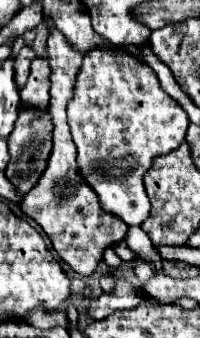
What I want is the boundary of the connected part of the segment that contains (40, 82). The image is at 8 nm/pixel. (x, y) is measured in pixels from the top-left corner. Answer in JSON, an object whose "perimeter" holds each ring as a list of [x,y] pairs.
{"perimeter":[[[37,56],[33,60],[31,74],[29,74],[27,84],[19,90],[19,96],[21,96],[21,104],[23,106],[33,108],[37,112],[43,112],[47,108],[47,102],[49,102],[49,86],[51,86],[49,76],[51,76],[51,68],[49,68],[47,58]]]}

